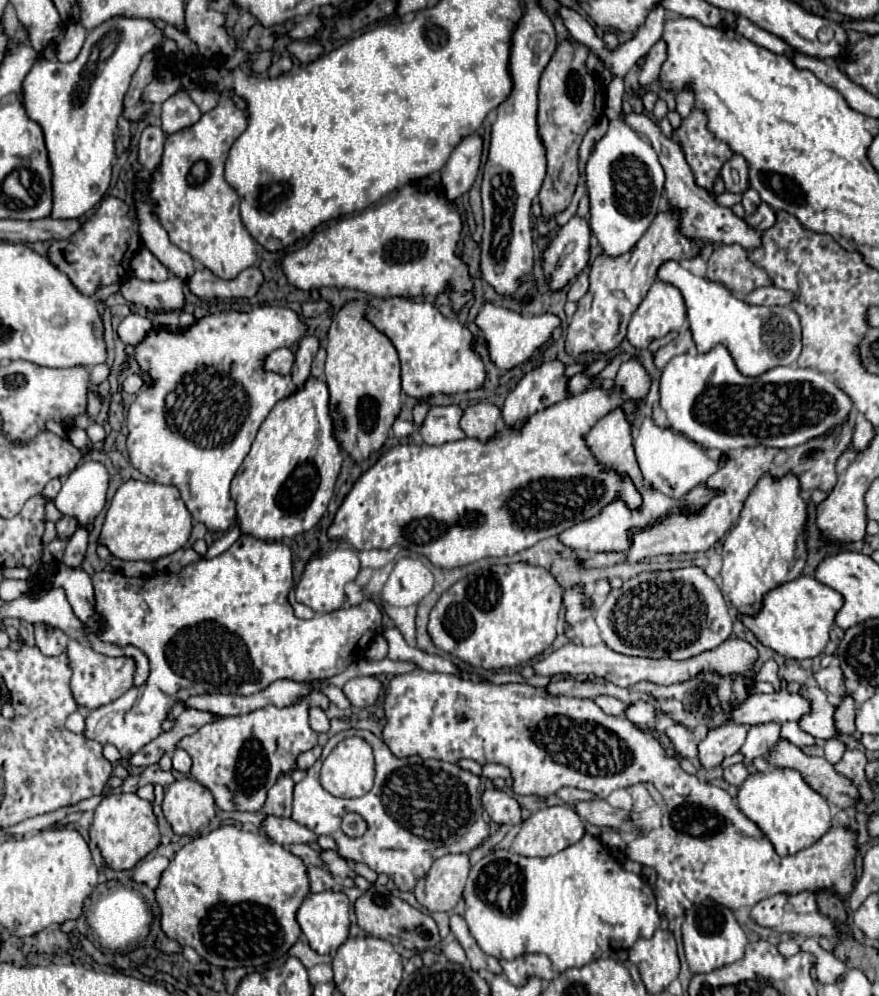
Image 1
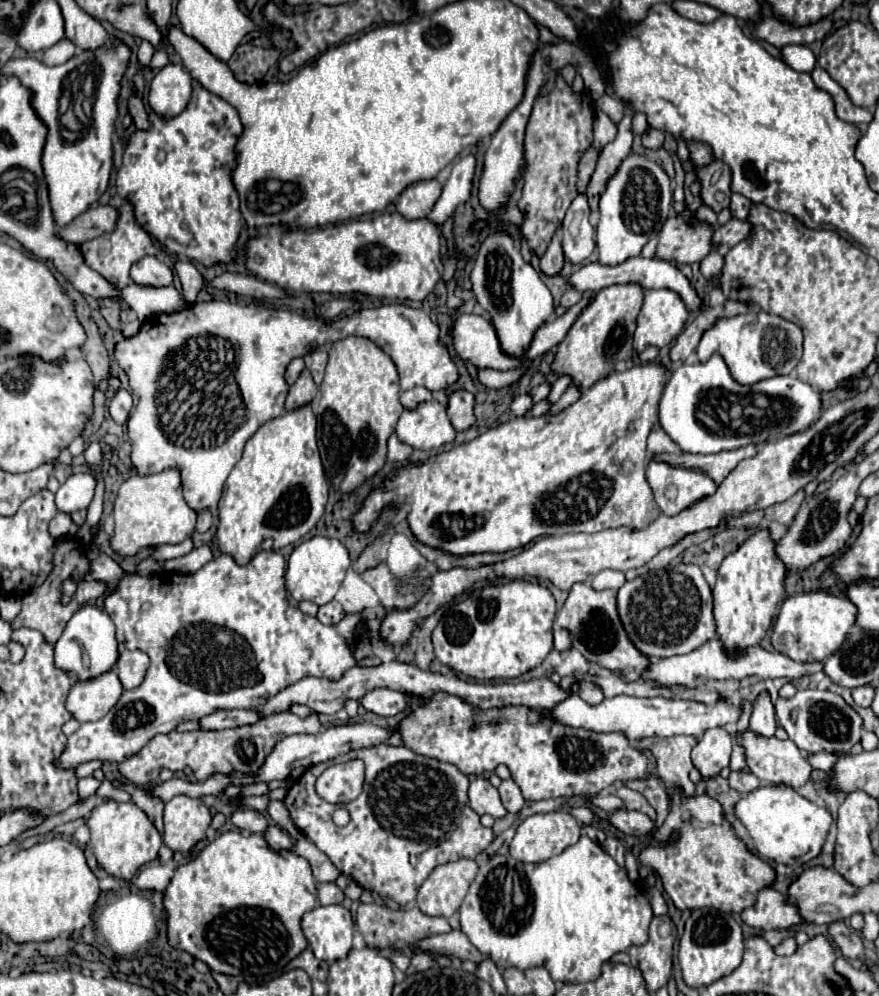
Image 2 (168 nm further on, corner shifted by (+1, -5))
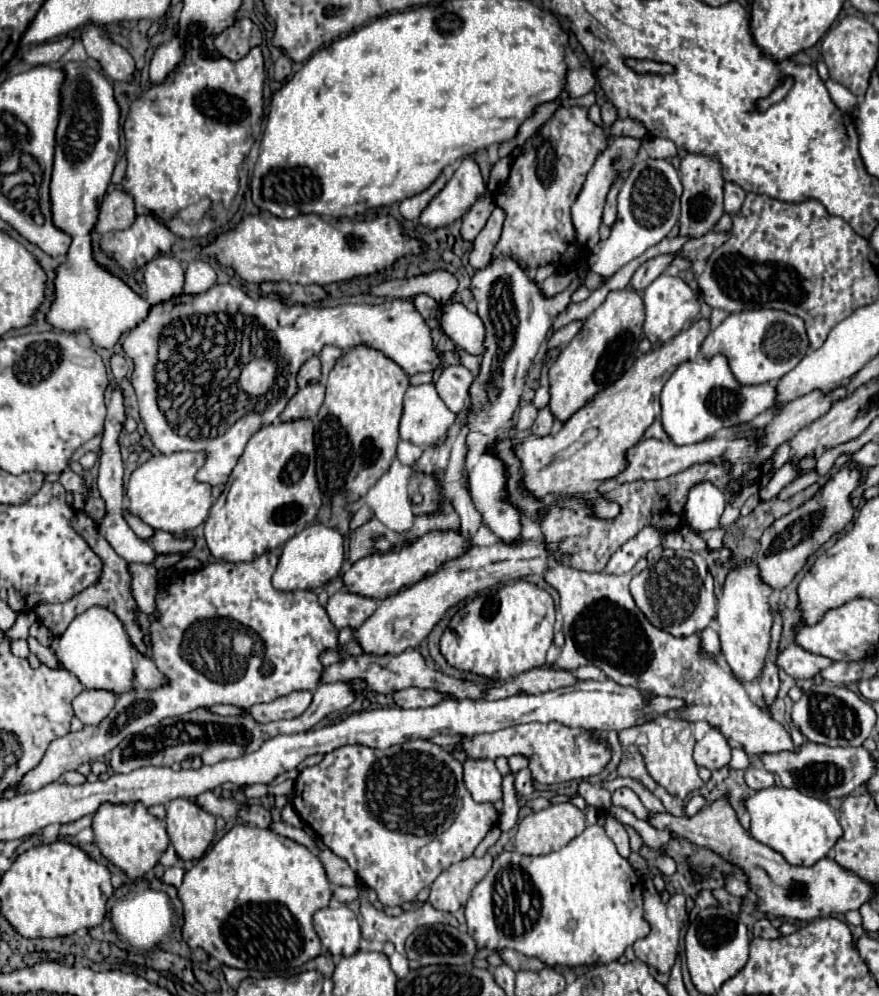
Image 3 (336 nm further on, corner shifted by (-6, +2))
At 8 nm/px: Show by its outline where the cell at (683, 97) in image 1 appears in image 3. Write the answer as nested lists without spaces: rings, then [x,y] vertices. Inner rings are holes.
[[[687,154],[681,160],[681,180],[683,180],[683,196],[681,196],[679,236],[701,238],[723,216],[723,184],[725,184],[725,180],[721,178],[721,164],[709,156]]]

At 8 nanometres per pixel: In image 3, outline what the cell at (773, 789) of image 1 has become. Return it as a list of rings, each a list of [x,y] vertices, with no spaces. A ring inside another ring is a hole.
[[[765,788],[747,798],[747,812],[751,816],[751,836],[769,848],[777,850],[793,866],[813,866],[825,858],[835,842],[843,836],[841,824],[827,802],[811,798],[793,788]]]

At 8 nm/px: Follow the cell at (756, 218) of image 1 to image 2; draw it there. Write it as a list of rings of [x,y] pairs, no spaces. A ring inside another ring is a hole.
[[[730,219],[726,225],[718,227],[714,233],[714,245],[718,251],[726,251],[728,247],[734,247],[736,243],[744,241],[752,231],[752,225],[748,221]]]

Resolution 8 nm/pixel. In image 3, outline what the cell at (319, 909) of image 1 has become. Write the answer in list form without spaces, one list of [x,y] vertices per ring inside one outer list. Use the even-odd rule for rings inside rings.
[[[345,904],[329,906],[315,912],[313,924],[321,944],[333,956],[353,956],[359,950],[359,922],[355,912]]]

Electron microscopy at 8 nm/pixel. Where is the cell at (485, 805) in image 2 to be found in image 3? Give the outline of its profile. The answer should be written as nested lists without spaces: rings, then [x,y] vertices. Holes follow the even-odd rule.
[[[473,760],[463,762],[463,780],[475,802],[497,802],[501,800],[501,774],[493,760]]]

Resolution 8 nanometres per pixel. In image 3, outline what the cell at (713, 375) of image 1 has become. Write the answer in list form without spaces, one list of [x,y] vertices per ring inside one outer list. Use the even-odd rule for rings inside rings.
[[[723,354],[703,362],[683,362],[667,380],[661,392],[661,422],[671,442],[685,446],[703,442],[719,428],[753,420],[757,414],[771,410],[775,404],[775,382],[759,386],[743,386],[735,380]]]

